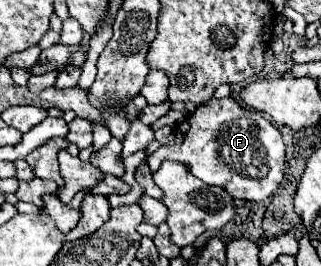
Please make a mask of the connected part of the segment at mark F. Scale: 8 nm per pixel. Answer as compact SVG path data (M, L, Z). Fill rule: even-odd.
M212 98L188 114L174 128L174 142L160 146L148 156L150 170L156 172L164 160L180 162L202 182L224 188L232 198L252 202L266 200L280 186L286 166L278 128L260 112L238 104L234 98Z

